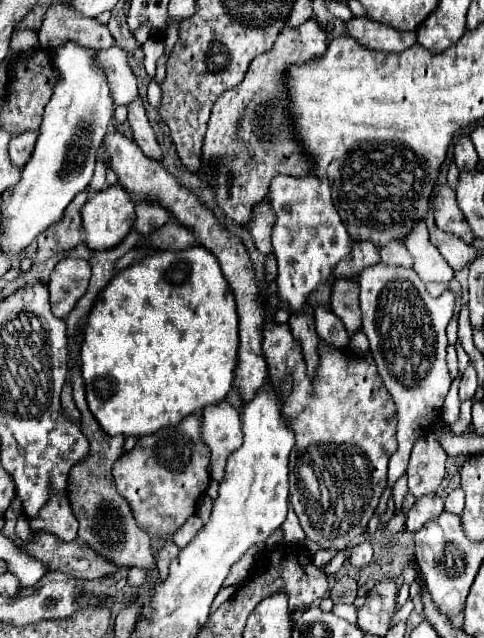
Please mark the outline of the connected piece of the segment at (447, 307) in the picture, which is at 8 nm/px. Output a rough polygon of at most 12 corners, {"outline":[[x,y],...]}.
{"outline":[[412,268],[360,274],[362,332],[396,404],[406,474],[452,384],[446,326],[434,298]]}

